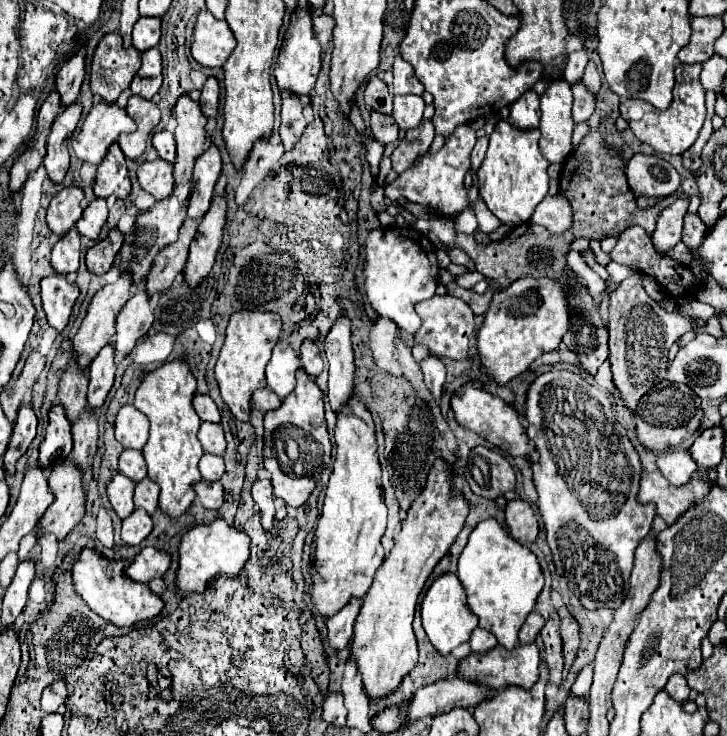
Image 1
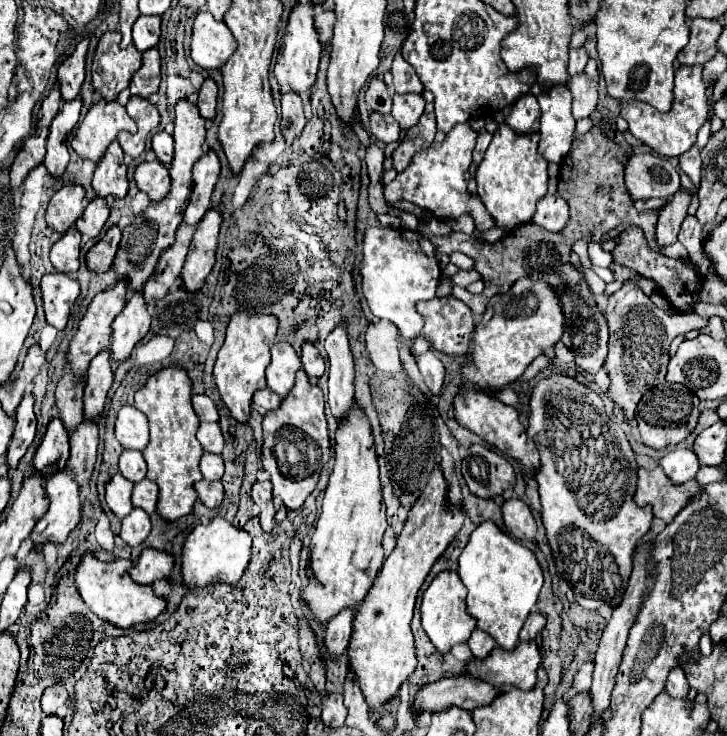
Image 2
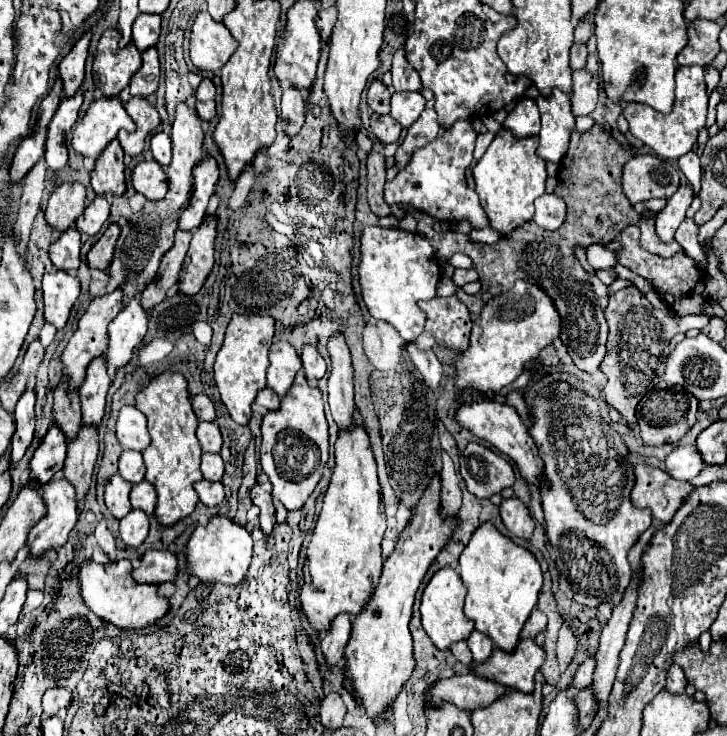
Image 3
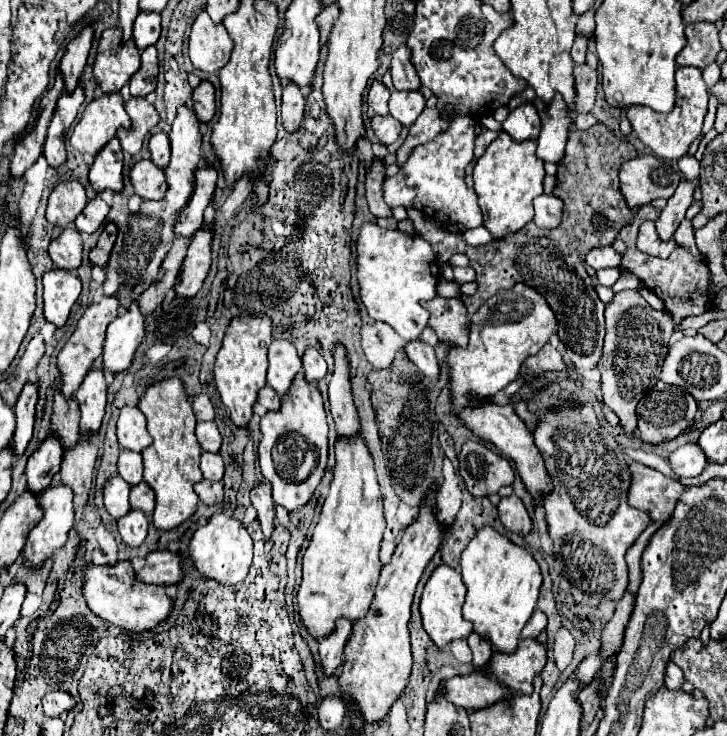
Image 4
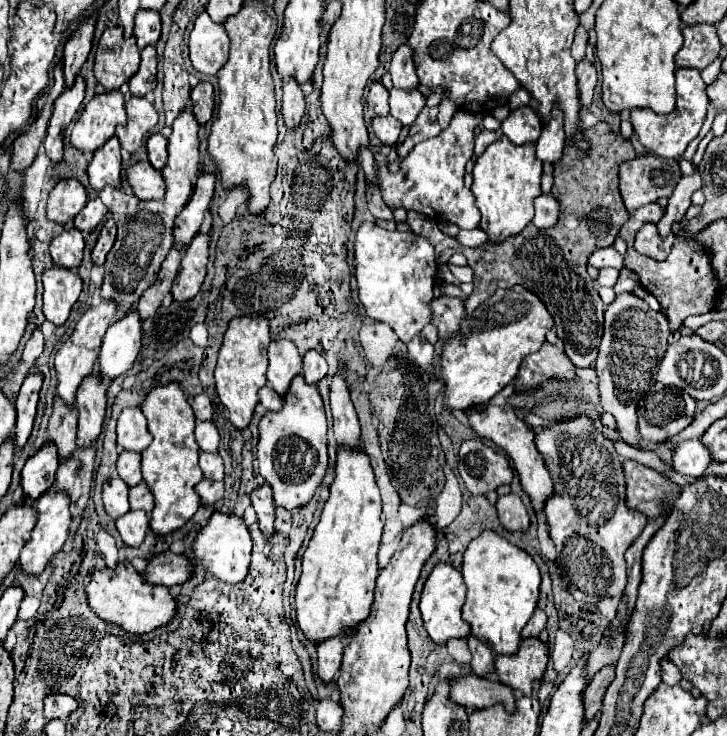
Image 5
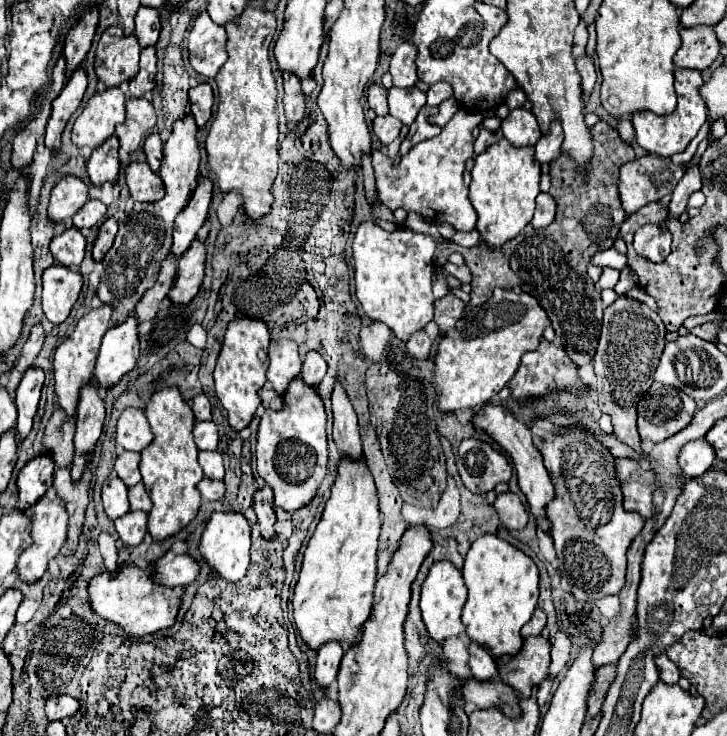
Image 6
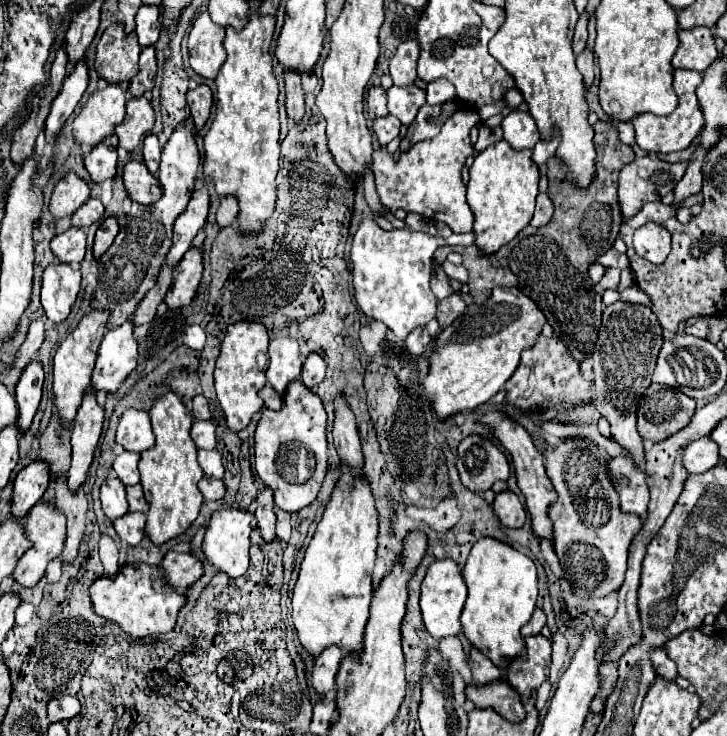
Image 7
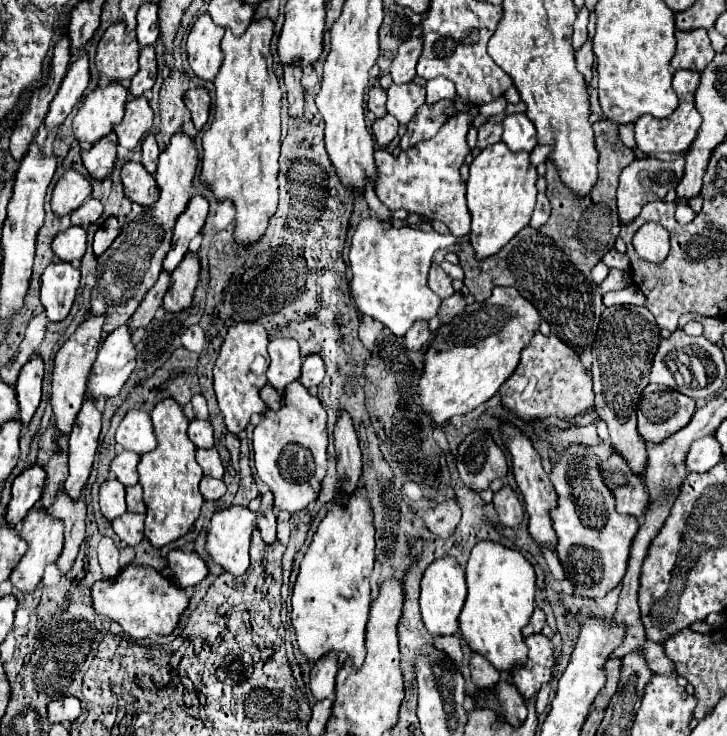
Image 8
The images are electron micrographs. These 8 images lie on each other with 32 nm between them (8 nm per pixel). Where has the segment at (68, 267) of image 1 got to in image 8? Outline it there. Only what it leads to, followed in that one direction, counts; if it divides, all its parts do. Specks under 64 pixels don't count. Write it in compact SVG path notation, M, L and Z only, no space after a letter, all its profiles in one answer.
M72 226L66 232L60 232L52 242L52 250L64 262L80 260L86 252L86 230Z

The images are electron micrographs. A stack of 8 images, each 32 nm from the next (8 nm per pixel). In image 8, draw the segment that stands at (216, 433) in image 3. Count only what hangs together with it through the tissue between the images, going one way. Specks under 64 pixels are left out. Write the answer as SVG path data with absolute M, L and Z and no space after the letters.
M192 420L188 426L188 436L196 448L212 448L214 446L212 426L208 420Z

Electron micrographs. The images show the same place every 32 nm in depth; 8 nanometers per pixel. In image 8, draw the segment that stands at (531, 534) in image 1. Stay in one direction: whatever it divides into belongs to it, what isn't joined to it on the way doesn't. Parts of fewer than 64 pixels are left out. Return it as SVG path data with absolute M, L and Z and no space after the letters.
M502 486L494 498L492 498L492 504L500 516L500 522L504 526L518 526L524 518L524 508L518 500L518 494L510 488L510 486Z

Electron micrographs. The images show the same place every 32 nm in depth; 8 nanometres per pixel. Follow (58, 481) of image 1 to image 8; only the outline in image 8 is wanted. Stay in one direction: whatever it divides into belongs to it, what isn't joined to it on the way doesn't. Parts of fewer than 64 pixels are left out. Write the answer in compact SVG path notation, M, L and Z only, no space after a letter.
M32 510L22 520L20 538L24 538L28 542L28 550L22 556L22 560L18 562L18 566L14 568L14 572L10 574L10 582L20 592L34 592L36 586L38 586L38 582L40 582L40 578L42 578L42 574L44 574L44 568L48 564L56 562L58 556L60 556L60 548L64 544L64 528L60 528L60 522L58 520L52 520L50 512Z

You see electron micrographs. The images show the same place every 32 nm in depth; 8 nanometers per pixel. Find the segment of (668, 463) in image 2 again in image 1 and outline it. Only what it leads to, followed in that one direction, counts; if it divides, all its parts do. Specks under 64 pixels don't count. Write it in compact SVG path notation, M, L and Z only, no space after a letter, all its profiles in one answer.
M676 448L658 456L658 468L672 486L686 484L692 478L692 474L698 470L690 450L686 448Z

